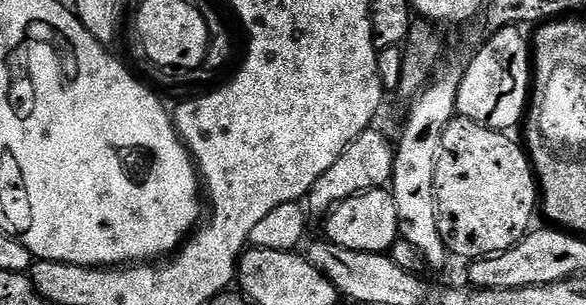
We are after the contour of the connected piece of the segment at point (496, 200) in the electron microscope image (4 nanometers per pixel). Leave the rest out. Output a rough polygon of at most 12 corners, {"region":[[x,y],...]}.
{"region":[[455,117],[435,165],[437,224],[465,261],[525,238],[526,148]]}

